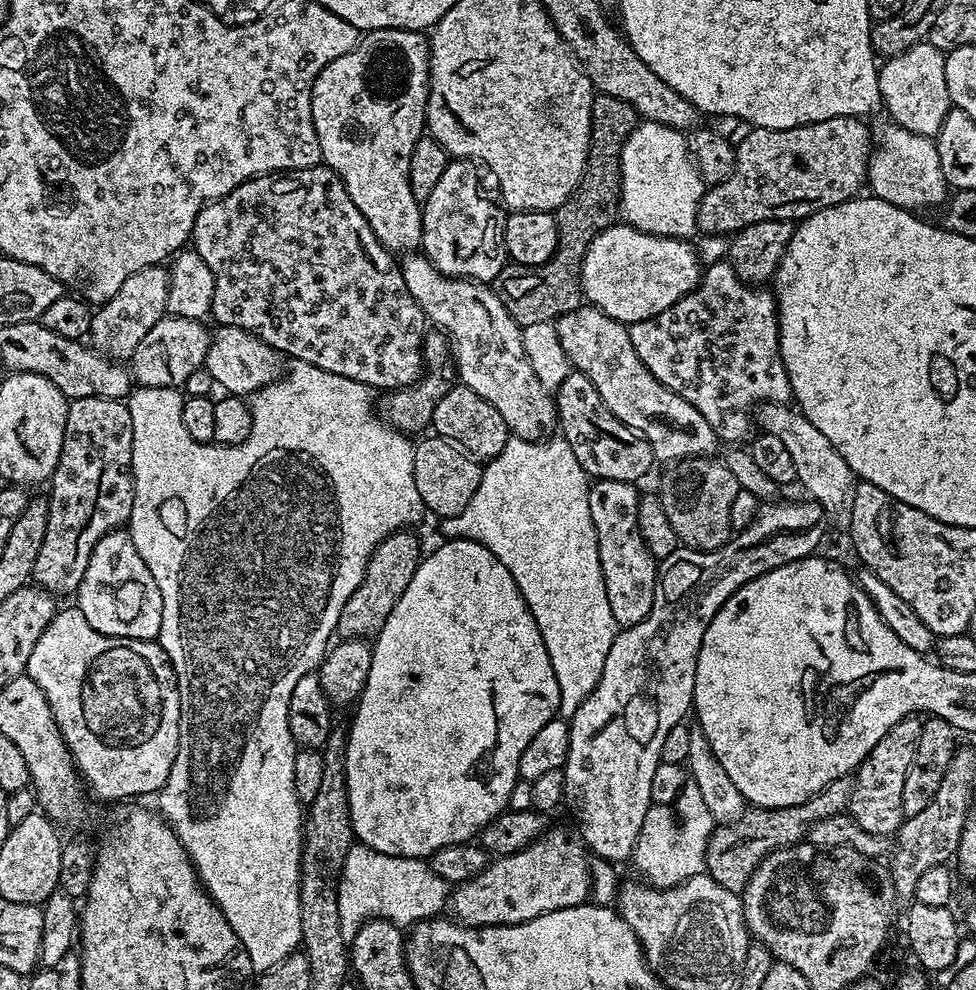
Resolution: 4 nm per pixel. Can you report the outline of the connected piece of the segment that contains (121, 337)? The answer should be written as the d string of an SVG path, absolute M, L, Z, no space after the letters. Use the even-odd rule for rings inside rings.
M153 266L138 270L138 274L130 274L118 294L99 305L92 313L91 347L105 356L121 362L127 361L138 350L138 342L154 330L154 326L168 312L168 268Z

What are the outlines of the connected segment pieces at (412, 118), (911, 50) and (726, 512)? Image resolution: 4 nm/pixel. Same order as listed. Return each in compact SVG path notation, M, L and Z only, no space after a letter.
M383 28L373 32L363 33L357 39L356 44L342 58L334 58L316 76L316 81L312 87L312 121L314 130L318 134L318 146L320 147L320 159L325 165L342 178L346 186L346 194L350 194L350 202L362 210L362 218L370 222L370 230L382 242L382 246L387 248L393 254L412 254L420 248L420 239L422 238L422 204L414 198L414 190L410 186L410 154L414 154L414 146L420 141L426 132L426 109L428 107L428 46L430 40L423 31L398 30L397 28Z
M921 42L910 46L902 54L887 57L878 68L878 96L888 107L891 123L914 134L935 138L946 122L946 114L954 105L950 90L946 90L945 53L933 44Z
M691 456L669 463L665 468L668 469L660 480L658 495L670 526L674 526L677 541L696 552L718 550L734 535L730 506L741 489L738 478L730 474L723 459L712 456Z

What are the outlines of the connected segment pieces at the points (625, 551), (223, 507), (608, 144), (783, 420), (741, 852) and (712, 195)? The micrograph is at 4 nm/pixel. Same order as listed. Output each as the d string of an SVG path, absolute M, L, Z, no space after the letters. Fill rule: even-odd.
M596 480L588 490L590 518L598 534L598 558L602 562L602 574L606 582L606 598L610 598L614 622L621 629L633 628L642 622L646 614L650 614L650 606L654 606L658 561L650 554L650 550L646 550L646 542L642 542L642 534L638 530L638 502L642 492L636 488L639 487L631 480Z
M301 360L295 361L296 369L289 371L280 377L274 384L267 384L251 397L252 406L252 429L250 430L250 438L246 438L248 448L243 448L240 444L233 448L217 446L215 443L203 444L202 447L196 448L196 456L192 456L192 460L200 460L200 476L204 476L204 500L176 500L176 496L180 496L180 488L156 488L156 476L132 476L132 480L140 480L134 494L134 506L132 507L132 516L128 519L126 530L132 535L134 546L138 550L138 554L142 554L142 562L146 562L146 566L150 570L150 574L154 574L154 582L158 582L158 590L162 594L162 626L158 643L164 652L168 655L168 661L172 663L172 669L176 672L176 685L178 686L178 694L180 695L180 733L178 734L178 754L174 758L174 766L170 770L170 778L166 778L163 788L158 793L160 799L159 815L162 817L165 825L171 828L172 835L176 836L182 851L188 855L188 859L196 867L196 875L208 897L220 907L220 910L226 922L230 922L230 930L234 930L234 934L238 934L238 942L242 942L242 946L246 950L246 954L250 954L250 962L252 963L253 973L268 972L274 966L278 966L289 956L290 953L297 951L302 944L302 918L300 917L300 857L304 851L304 821L302 815L302 805L294 790L294 758L296 757L298 746L294 742L294 738L290 734L290 722L288 721L288 707L290 706L290 694L294 694L294 685L298 683L298 678L302 678L306 673L313 671L324 659L329 647L330 641L336 632L336 623L342 614L342 606L346 606L346 598L350 598L350 594L354 594L354 590L358 590L358 586L364 580L366 574L366 566L370 562L370 554L374 554L374 550L380 545L384 539L390 534L401 530L411 529L412 524L416 524L420 520L420 515L425 515L426 509L422 498L418 494L418 486L414 486L414 444L405 433L396 431L395 428L384 423L379 415L374 411L374 392L367 384L362 382L354 382L354 378L342 378L342 374L330 374L330 370L322 370L318 366L310 366ZM148 488L156 488L156 496L160 496L160 500L148 500L148 496L152 496L152 492L148 492Z
M597 95L593 99L592 133L584 173L578 186L570 194L570 198L566 198L566 202L562 202L562 206L557 208L554 213L558 226L558 246L554 250L554 254L545 264L539 264L537 268L531 268L525 264L505 263L494 281L496 295L500 297L500 301L504 303L506 310L521 329L526 326L534 326L534 322L555 322L562 314L581 307L580 267L590 242L594 242L594 238L598 234L602 234L602 230L611 228L613 224L617 223L620 214L620 151L628 135L636 129L637 123L636 111L626 102L622 102L622 98Z
M762 404L755 409L754 424L760 432L774 434L774 438L780 439L786 445L786 450L790 450L799 487L804 487L812 495L809 497L815 503L822 505L825 513L832 514L843 504L845 507L851 501L854 491L854 473L850 470L846 458L842 458L842 454L834 450L830 438L826 438L826 434L822 434L822 430L814 426L814 422L807 420L795 407Z
M851 775L838 778L830 782L814 798L798 806L785 808L753 808L749 807L738 818L738 822L730 822L713 827L712 836L706 846L706 875L714 878L718 886L737 894L743 893L745 886L750 882L754 870L766 859L771 852L778 848L788 848L792 844L801 843L807 837L808 827L822 818L830 818L834 814L847 809L852 791L856 785Z
M826 116L817 118L813 124L793 124L786 130L748 130L736 144L736 165L730 178L726 178L726 182L721 184L711 185L700 200L696 215L697 229L710 236L724 236L750 226L750 222L799 222L812 212L853 199L865 187L868 158L874 147L873 133L864 123L863 119L854 116Z

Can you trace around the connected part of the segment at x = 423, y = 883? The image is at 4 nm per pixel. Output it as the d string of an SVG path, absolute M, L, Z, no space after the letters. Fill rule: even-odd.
M359 842L346 854L336 901L342 922L342 938L349 942L367 920L388 920L402 930L411 929L420 920L431 920L445 911L450 900L450 886L434 874L427 859L391 856Z

